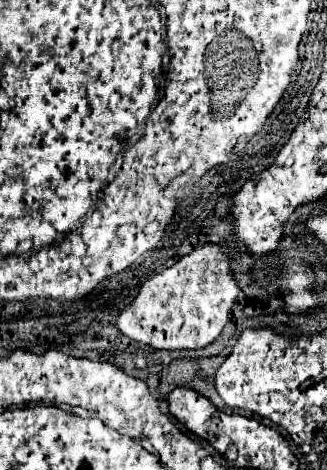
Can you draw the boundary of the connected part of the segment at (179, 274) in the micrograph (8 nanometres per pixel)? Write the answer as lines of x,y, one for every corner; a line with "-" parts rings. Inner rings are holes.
233,231
221,243
205,243
193,249
189,255
181,257
173,267
153,275
143,283
135,301
117,319
119,331
131,337
133,341
149,345
153,349
201,349
209,345
211,341
217,339
217,335
225,327
229,319
229,309
233,307
239,295
237,277
235,271
231,269
231,263
239,263
239,261
241,257
239,257
239,247

